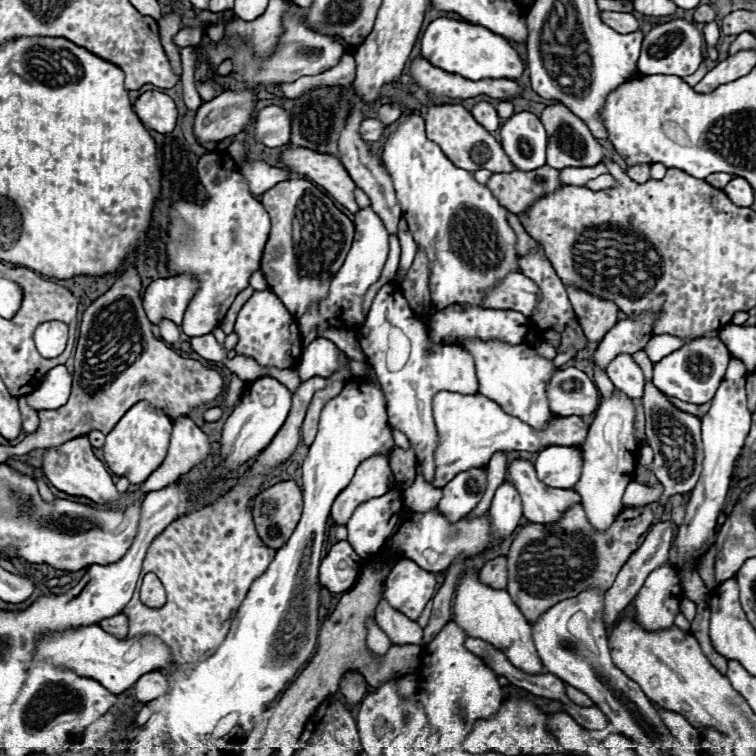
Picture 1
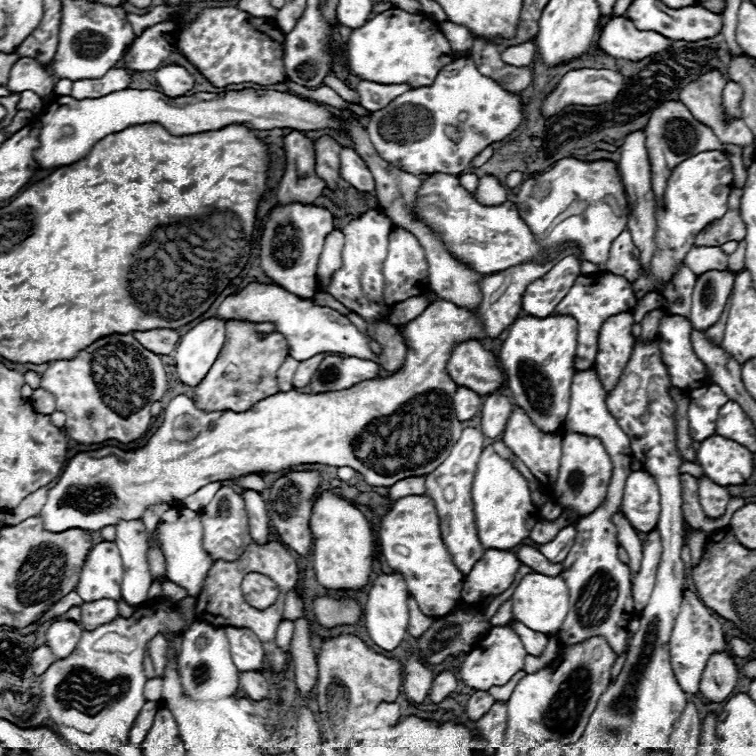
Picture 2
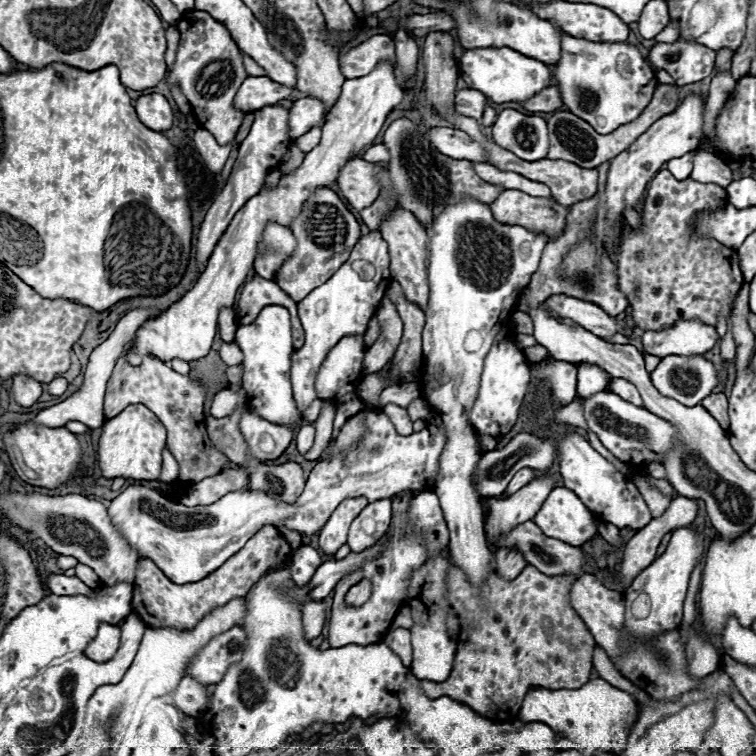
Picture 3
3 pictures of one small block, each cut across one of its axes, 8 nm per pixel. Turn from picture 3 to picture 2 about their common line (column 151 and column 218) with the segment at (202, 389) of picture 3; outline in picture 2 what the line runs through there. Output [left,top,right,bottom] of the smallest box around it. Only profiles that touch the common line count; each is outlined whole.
[194,320,290,412]

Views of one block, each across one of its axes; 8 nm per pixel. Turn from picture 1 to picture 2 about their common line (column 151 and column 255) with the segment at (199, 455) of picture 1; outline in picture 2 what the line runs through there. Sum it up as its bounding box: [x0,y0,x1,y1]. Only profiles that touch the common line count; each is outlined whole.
[238,474,266,494]

